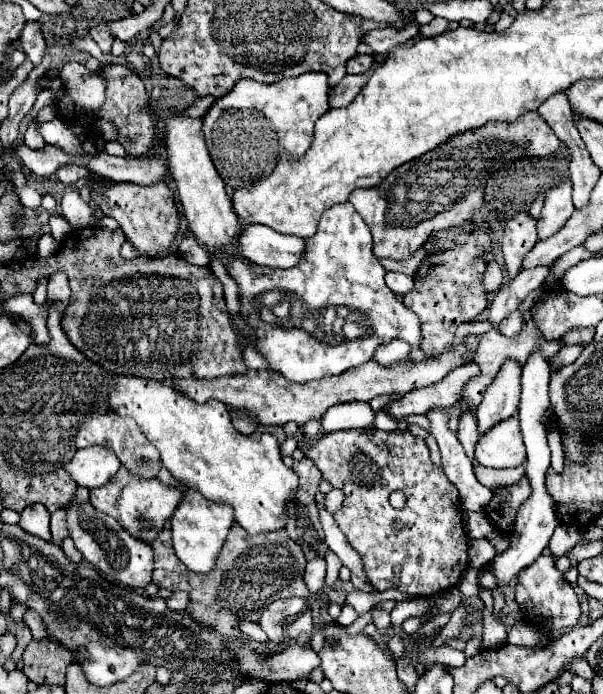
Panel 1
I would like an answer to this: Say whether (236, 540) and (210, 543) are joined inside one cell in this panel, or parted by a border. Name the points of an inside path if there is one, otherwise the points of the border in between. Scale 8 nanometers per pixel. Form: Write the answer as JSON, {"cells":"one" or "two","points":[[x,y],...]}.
{"cells":"two","points":[[172,534],[173,550],[177,558],[180,558],[181,562],[190,571],[206,574],[215,565],[215,560],[227,539],[227,534],[234,521]]}

